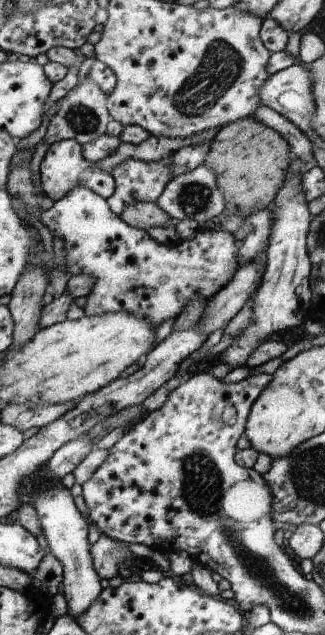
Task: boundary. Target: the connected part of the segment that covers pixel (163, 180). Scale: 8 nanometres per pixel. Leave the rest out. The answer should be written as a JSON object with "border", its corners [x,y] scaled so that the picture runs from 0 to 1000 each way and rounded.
{"border":[[[529,246],[465,257],[428,252],[369,257],[348,252],[332,263],[360,285],[357,302],[332,315],[338,328],[369,342],[400,321],[480,320],[532,282]]]}

